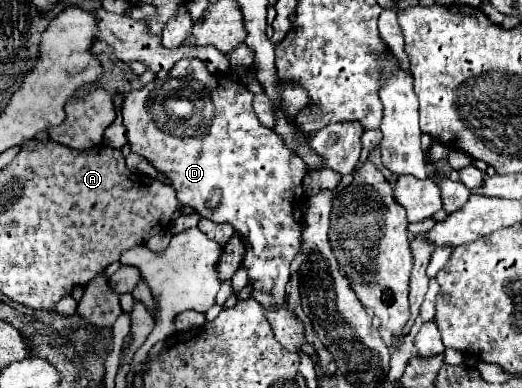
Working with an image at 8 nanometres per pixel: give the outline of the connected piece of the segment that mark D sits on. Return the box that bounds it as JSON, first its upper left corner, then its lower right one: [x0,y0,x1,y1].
[121,58,309,308]

